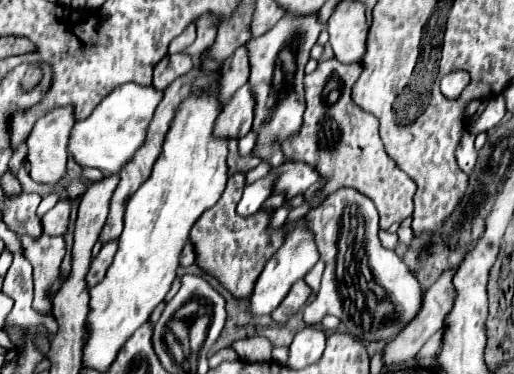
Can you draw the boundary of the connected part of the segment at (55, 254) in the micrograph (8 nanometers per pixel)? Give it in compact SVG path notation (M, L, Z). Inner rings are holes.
M42 235L38 241L22 237L24 255L34 267L34 303L32 309L42 315L52 315L52 295L50 287L60 275L60 263L66 253L62 237Z

